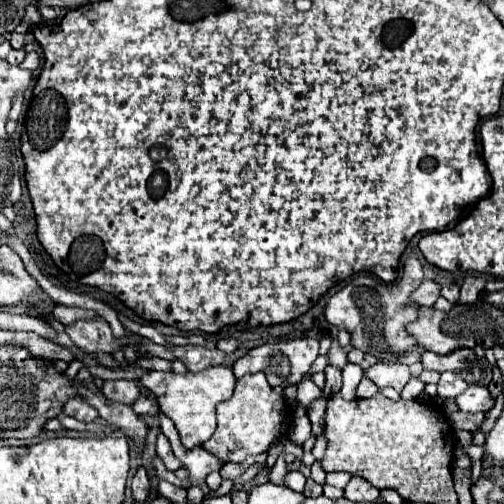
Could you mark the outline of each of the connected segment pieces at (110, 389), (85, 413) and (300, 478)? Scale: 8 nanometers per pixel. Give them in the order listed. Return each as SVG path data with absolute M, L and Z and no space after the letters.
M106 380L102 394L112 402L132 406L140 398L140 386L136 380Z
M80 394L68 398L68 402L64 406L64 414L72 416L72 418L76 418L80 422L92 422L98 416L98 412L88 402L84 402L84 398Z
M292 470L292 472L288 472L284 484L286 484L288 488L296 490L296 492L302 492L302 490L304 490L304 484L306 484L306 478L304 478L304 474L302 474L300 470Z

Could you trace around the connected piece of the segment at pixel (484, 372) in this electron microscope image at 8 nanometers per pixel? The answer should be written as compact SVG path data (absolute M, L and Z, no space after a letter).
M458 348L450 354L438 356L434 352L422 352L420 360L422 368L426 370L436 370L436 372L456 372L460 374L468 384L478 384L478 386L488 386L492 380L492 366L484 358L480 350L470 350L470 348Z

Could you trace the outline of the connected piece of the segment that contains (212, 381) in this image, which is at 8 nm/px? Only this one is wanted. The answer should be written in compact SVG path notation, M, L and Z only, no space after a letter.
M210 366L198 374L192 374L192 372L174 374L174 372L148 370L142 378L138 378L138 382L158 396L162 412L174 422L176 430L180 432L182 444L186 448L200 446L214 434L216 406L218 406L218 402L226 402L226 398L232 396L234 386L236 386L234 372L228 366Z

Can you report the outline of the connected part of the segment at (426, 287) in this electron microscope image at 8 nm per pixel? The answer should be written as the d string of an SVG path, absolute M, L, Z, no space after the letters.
M424 280L418 286L418 290L412 292L410 302L418 304L418 306L432 306L438 296L440 296L440 286L436 282L432 282L432 280Z

